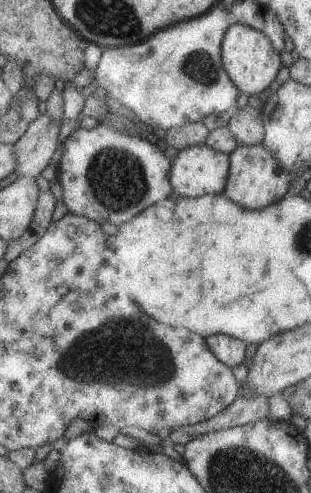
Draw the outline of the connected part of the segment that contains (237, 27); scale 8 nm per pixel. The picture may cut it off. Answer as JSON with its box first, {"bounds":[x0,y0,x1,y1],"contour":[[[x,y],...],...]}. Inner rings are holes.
{"bounds":[220,21,282,96],"contour":[[[234,21],[226,28],[222,37],[220,59],[222,69],[232,81],[232,85],[238,89],[239,93],[246,96],[259,94],[266,89],[274,81],[278,69],[282,66],[280,56],[272,49],[270,41],[262,33]]]}

